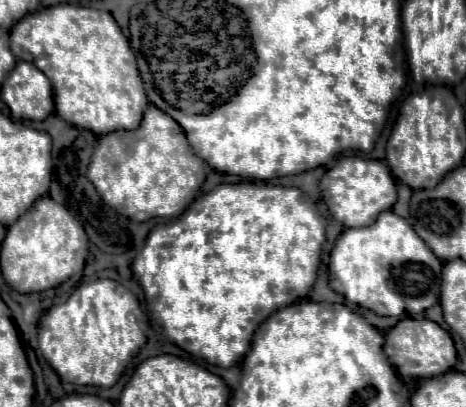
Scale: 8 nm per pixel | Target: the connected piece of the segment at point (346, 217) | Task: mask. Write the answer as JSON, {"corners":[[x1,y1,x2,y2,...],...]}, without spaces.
{"corners":[[345,156,337,162,335,168,327,170,321,178,321,194,325,204,329,206,329,212,339,220,343,226,357,228,357,226,369,226,377,214,391,210,397,200,395,180,389,174,389,168,385,162,379,160,365,160,357,156]]}

